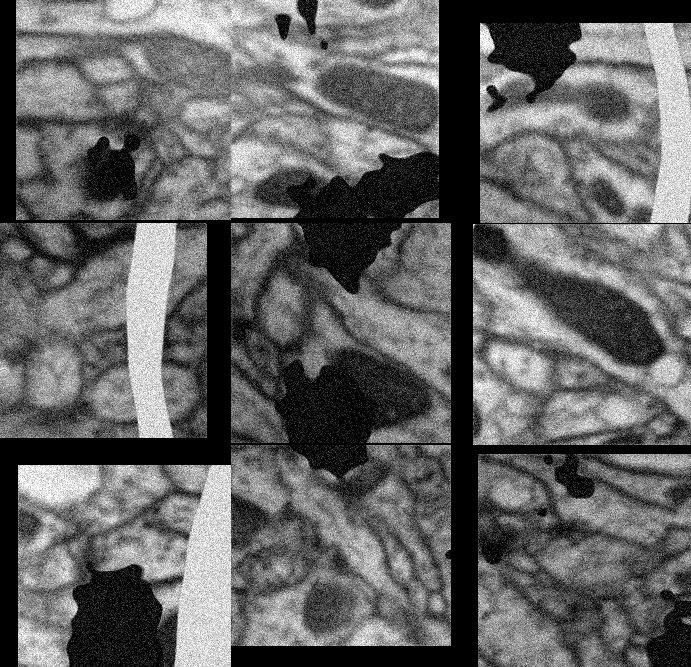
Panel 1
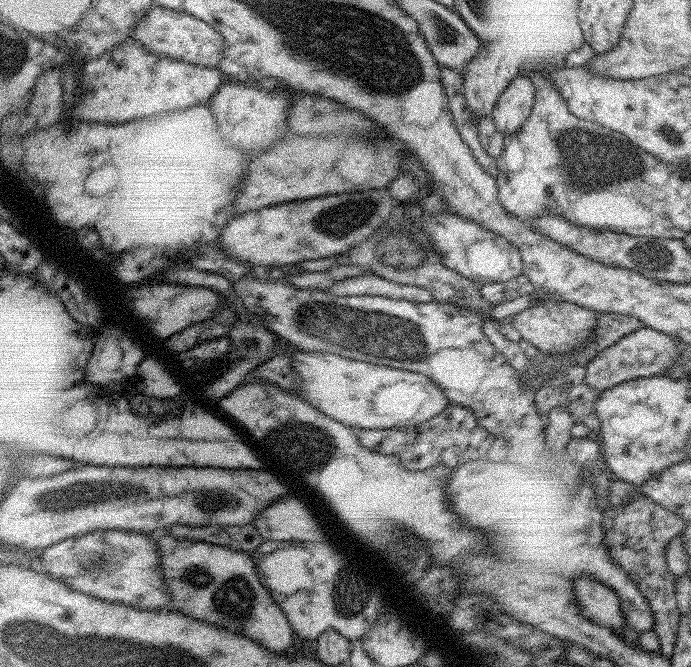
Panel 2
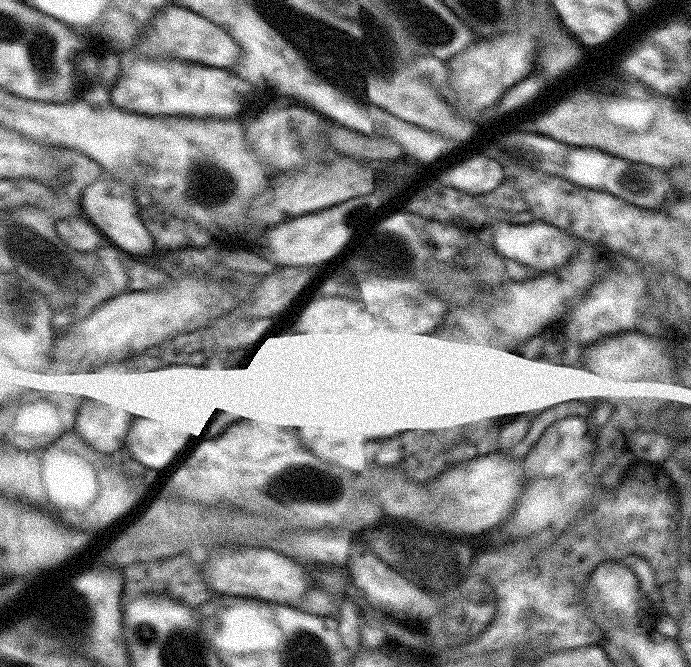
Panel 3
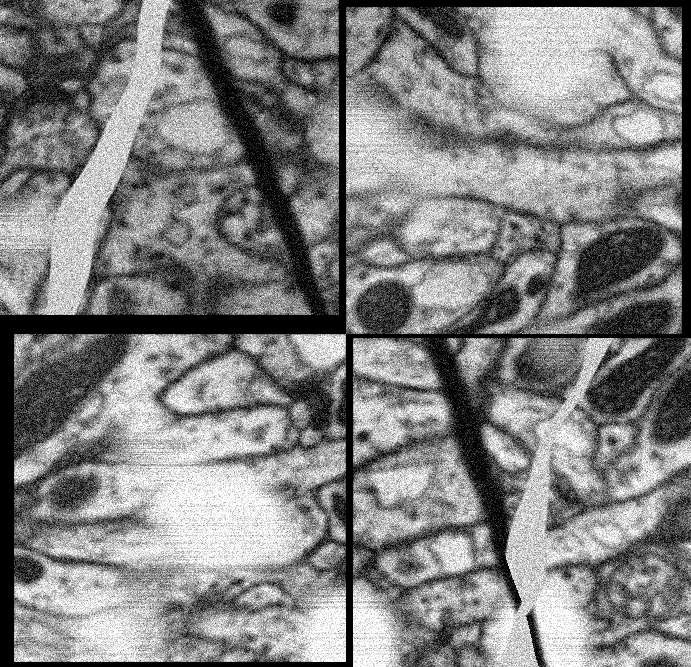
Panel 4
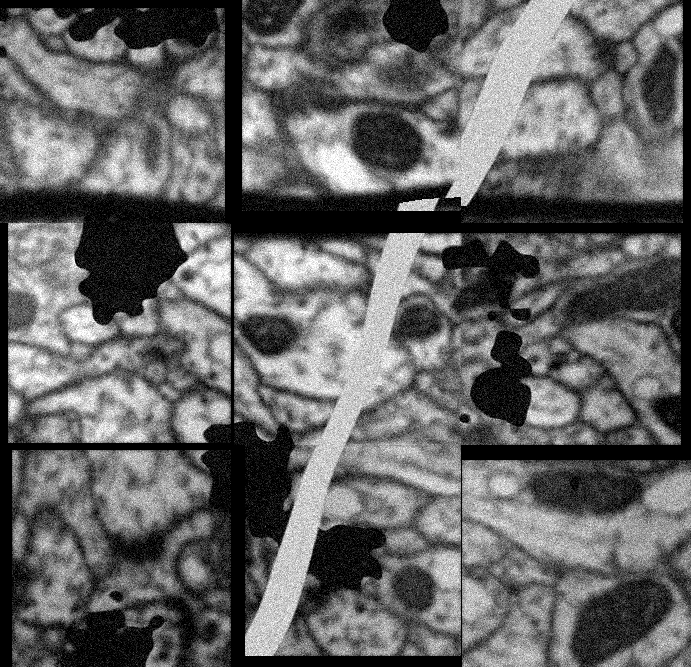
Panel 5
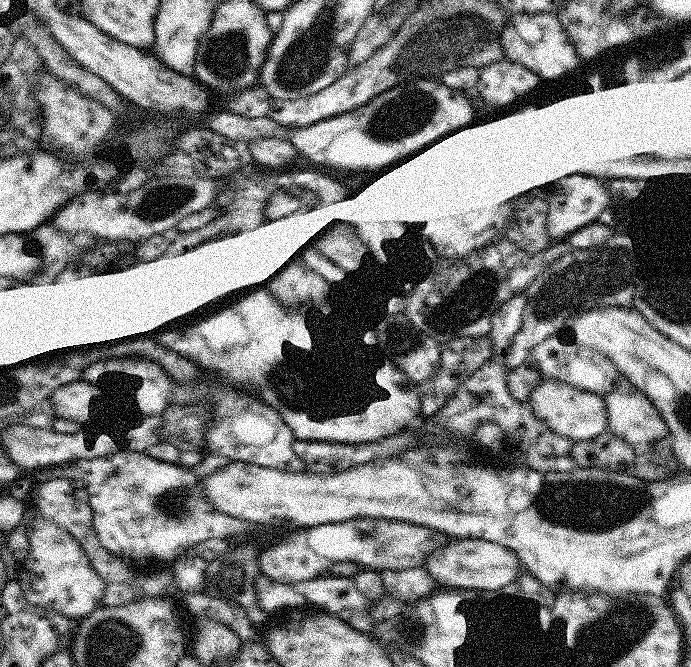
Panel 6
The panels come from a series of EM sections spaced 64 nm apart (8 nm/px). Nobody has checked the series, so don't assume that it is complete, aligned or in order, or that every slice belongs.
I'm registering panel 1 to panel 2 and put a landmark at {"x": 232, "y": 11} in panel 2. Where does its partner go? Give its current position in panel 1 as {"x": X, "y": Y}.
{"x": 486, "y": 274}

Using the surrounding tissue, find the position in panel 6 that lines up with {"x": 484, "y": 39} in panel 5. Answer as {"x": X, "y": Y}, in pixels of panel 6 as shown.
{"x": 512, "y": 26}

